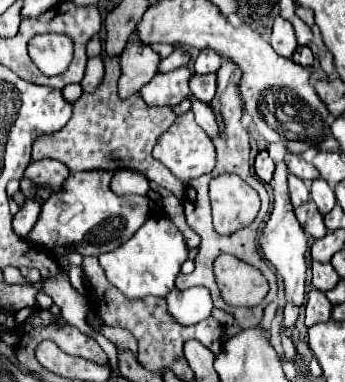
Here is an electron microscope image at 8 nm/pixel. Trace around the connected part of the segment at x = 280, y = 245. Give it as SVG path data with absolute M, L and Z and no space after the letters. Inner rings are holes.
M284 161L276 163L276 171L274 171L274 179L272 179L272 193L274 193L274 209L260 233L260 249L264 253L264 257L276 267L276 271L282 275L284 279L284 287L286 287L286 299L302 305L304 301L304 285L306 285L306 259L304 253L308 249L308 237L304 233L304 229L300 227L296 215L294 215L294 207L290 203L288 197L288 167Z

